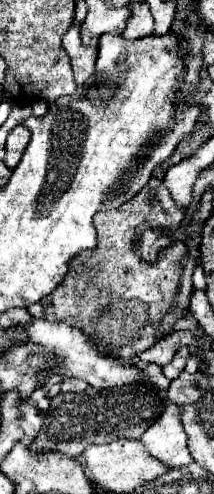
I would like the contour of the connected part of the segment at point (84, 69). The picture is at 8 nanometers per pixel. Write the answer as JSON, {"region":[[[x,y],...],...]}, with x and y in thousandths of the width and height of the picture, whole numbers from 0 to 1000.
{"region":[[[346,49],[299,69],[290,93],[327,113],[355,170],[402,174],[439,154],[439,130],[449,130],[449,117],[458,117],[458,85],[393,93],[383,81],[374,81],[374,49]]]}

